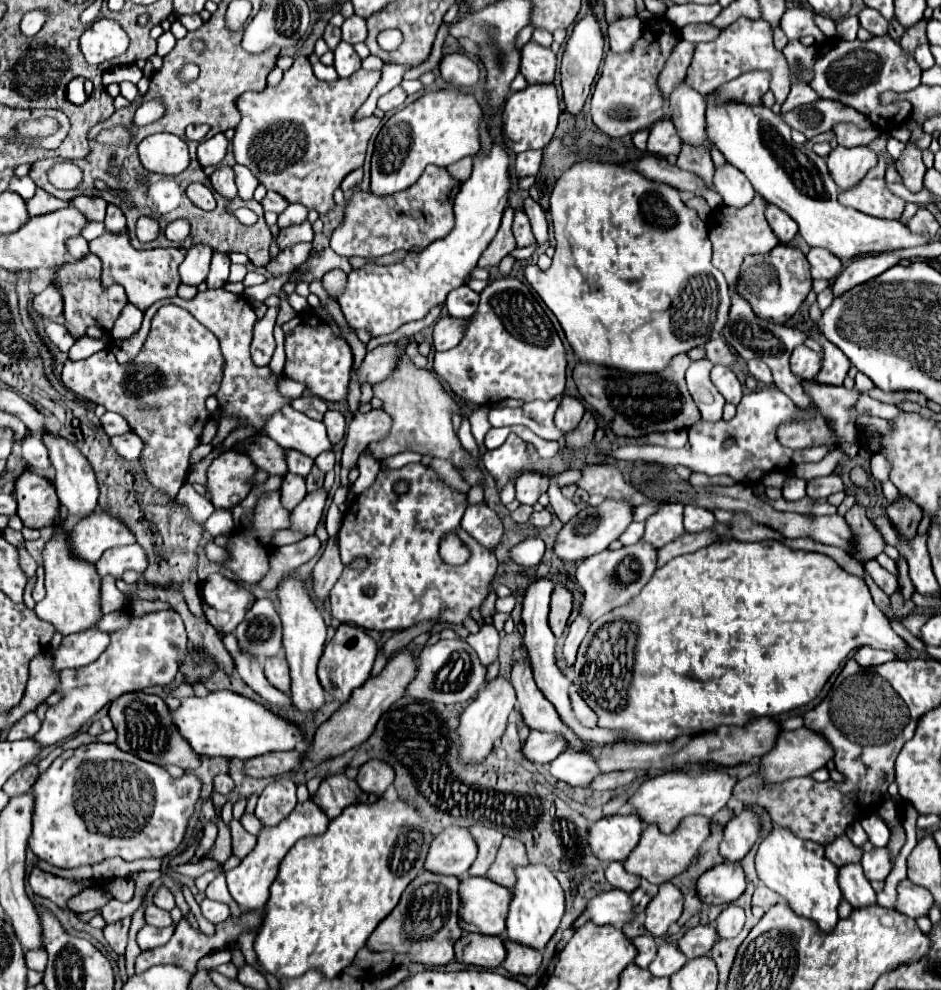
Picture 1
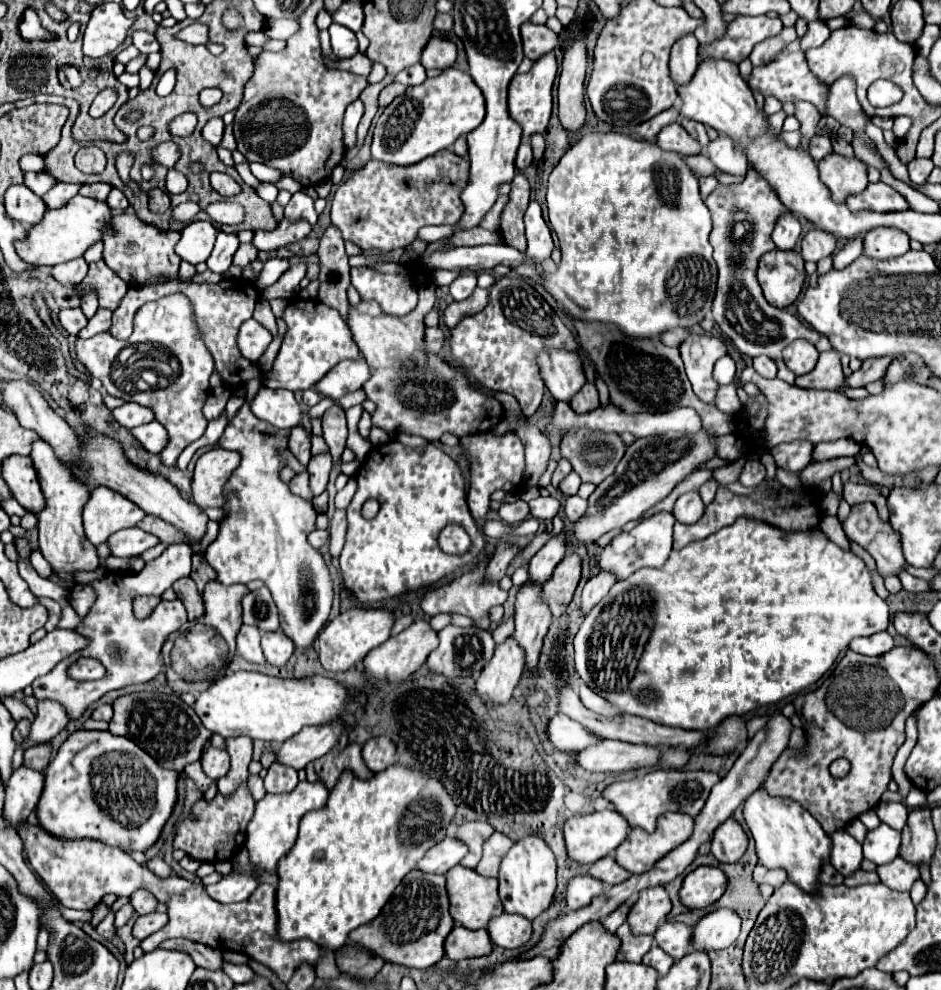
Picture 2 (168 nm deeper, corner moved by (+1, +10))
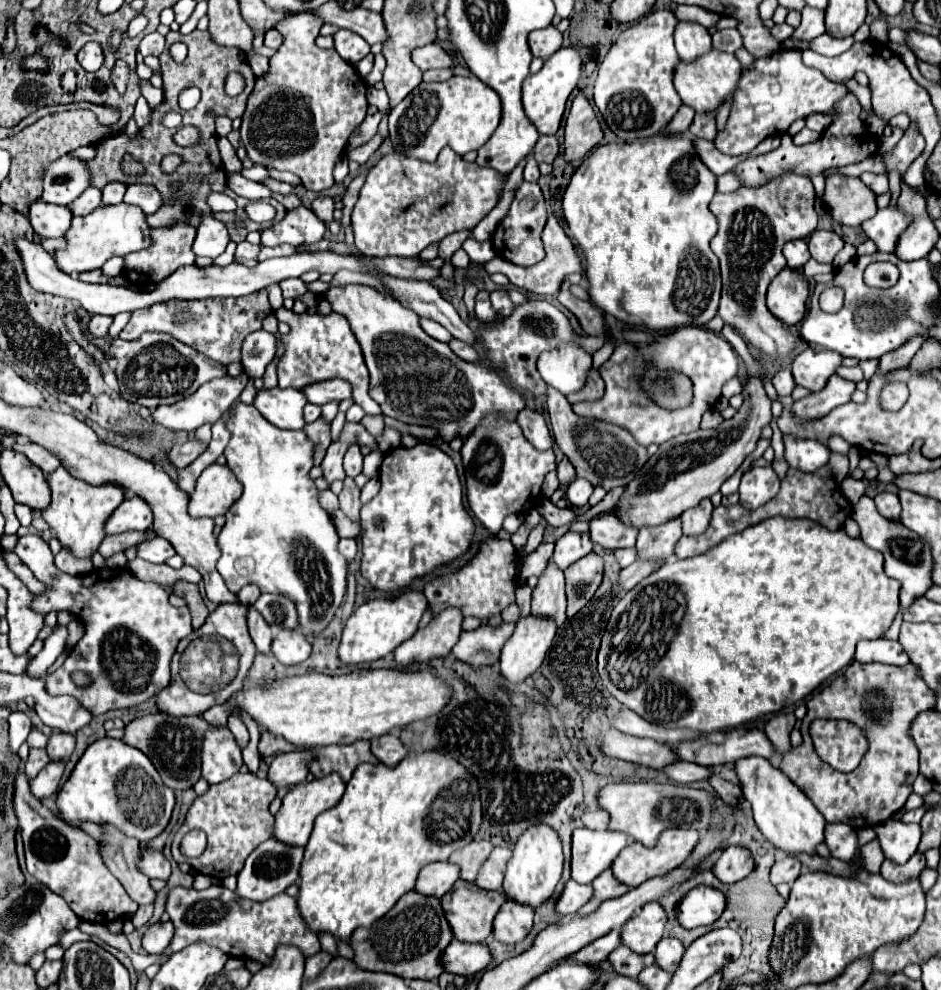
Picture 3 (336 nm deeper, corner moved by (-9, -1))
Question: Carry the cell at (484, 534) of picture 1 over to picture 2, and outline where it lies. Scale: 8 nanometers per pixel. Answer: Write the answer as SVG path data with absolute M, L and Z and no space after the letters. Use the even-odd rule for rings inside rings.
M490 432L474 434L474 436L460 438L460 442L468 450L468 458L470 458L470 488L468 488L470 514L478 524L482 524L490 510L490 496L494 490L502 488L510 492L522 486L524 446L514 432L508 432L504 436L494 436Z

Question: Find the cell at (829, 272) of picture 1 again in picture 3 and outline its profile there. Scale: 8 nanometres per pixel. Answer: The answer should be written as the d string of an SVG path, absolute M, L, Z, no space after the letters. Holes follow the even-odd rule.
M814 231L808 241L812 257L820 263L832 263L836 253L844 247L844 241L834 231Z

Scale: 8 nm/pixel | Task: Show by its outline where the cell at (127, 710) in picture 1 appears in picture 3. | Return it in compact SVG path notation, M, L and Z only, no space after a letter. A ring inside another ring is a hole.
M154 713L126 725L124 741L148 755L148 759L160 773L164 785L174 791L184 791L200 779L200 739L208 727L212 725L206 723L202 717L176 719L164 713Z

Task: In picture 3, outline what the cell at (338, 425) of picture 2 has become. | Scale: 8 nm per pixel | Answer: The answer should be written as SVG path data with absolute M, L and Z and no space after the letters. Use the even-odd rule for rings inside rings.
M350 447L344 457L344 471L348 477L356 477L362 473L362 453L360 447Z

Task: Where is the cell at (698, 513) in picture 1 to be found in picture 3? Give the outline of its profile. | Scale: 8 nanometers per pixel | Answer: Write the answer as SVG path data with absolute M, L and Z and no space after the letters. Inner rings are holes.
M702 499L696 507L684 511L680 515L682 519L682 531L684 535L702 535L710 523L710 515L712 515L712 503L710 499Z

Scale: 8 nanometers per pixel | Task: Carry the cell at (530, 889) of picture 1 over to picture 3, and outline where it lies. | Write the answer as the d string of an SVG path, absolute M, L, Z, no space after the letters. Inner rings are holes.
M530 825L516 841L512 859L508 861L508 871L504 877L504 891L512 895L520 903L528 903L532 907L542 905L546 899L552 897L558 881L562 875L562 843L558 833L546 825Z

